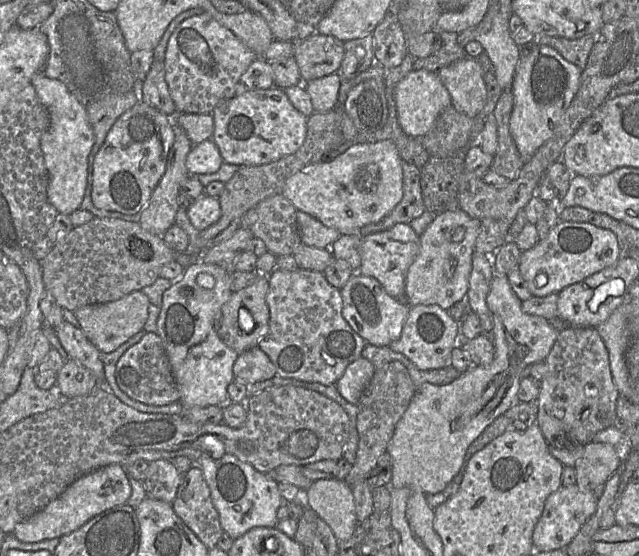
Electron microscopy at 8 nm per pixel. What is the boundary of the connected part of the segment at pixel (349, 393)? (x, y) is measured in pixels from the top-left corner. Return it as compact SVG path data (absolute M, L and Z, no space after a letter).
M360 357L348 365L335 386L346 401L357 405L363 391L370 383L375 370L376 368L370 361Z

